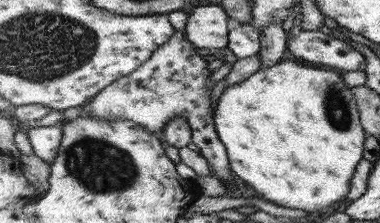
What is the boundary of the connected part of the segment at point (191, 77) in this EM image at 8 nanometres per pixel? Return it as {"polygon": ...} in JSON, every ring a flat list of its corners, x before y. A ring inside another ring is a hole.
{"polygon":[[177,31,142,68,115,81,94,97,90,104,85,105,83,115,137,121,154,133,165,129,174,118,186,116,193,131,191,142,200,148,200,155,208,160,213,176,220,179,227,191,236,196,243,187,231,172,230,157,226,146,220,141,210,107,211,90,216,83,209,79,212,73,208,70,209,62,199,56,194,48,193,43,187,38,187,32]]}

